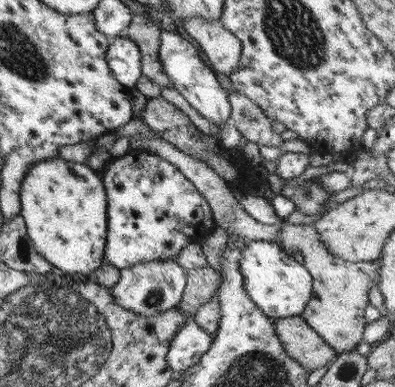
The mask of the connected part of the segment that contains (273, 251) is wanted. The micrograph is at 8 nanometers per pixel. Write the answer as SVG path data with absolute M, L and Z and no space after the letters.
M255 240L246 243L237 263L239 263L239 273L243 275L243 289L245 289L247 297L263 311L267 318L273 320L301 314L311 296L312 278L307 269L292 259L290 253L282 250L277 242Z

